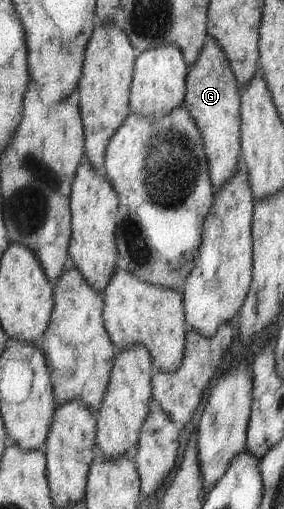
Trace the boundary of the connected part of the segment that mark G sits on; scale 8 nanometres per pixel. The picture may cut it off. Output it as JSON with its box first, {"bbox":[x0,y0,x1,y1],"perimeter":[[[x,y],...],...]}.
{"bbox":[186,38,238,192],"perimeter":[[[210,38],[199,52],[194,64],[188,65],[186,108],[192,108],[192,116],[196,116],[196,124],[200,124],[200,132],[204,132],[204,148],[208,148],[209,180],[213,192],[219,191],[236,174],[238,162],[238,94],[236,82],[226,54]]]}

